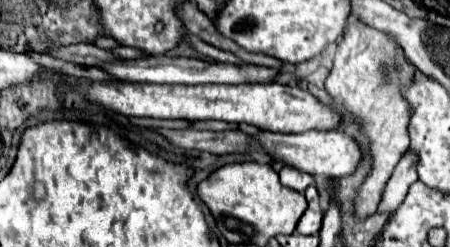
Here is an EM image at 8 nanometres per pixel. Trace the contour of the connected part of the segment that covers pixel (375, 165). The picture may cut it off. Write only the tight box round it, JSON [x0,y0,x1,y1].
[326,21,414,221]

